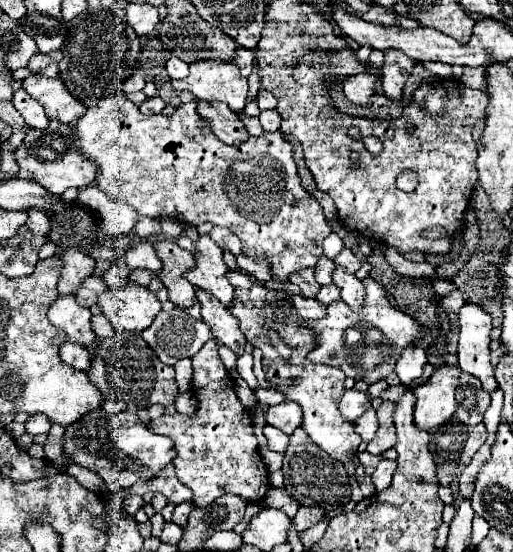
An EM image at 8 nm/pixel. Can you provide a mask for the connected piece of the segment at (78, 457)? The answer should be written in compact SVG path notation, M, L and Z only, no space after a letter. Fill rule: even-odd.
M103 409L85 413L79 421L71 423L65 431L63 449L77 465L101 475L111 491L129 489L139 479L153 479L175 457L173 441L151 433L137 413L119 411L117 415L109 415Z

